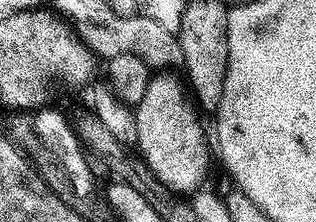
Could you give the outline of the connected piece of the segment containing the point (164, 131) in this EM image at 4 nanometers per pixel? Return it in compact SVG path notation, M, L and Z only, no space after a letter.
M152 74L145 89L145 97L141 97L141 101L134 104L137 151L147 162L148 169L157 177L159 184L168 192L194 193L204 186L203 178L207 175L207 162L211 155L207 152L207 135L191 109L192 100L184 84L180 80L179 84L171 75L174 74Z

